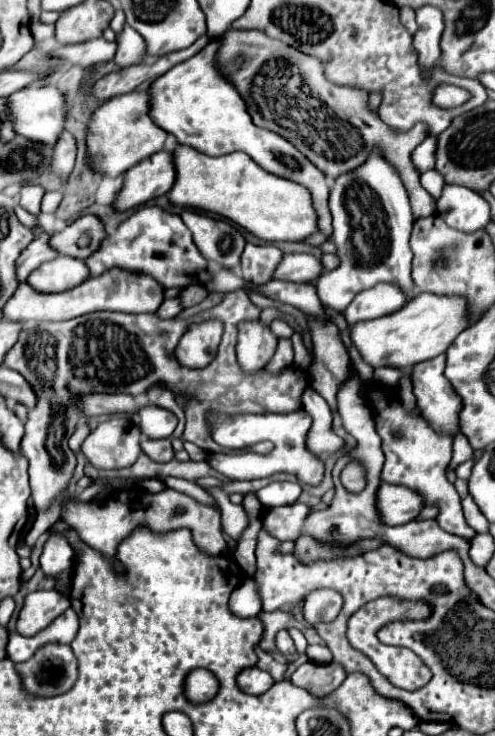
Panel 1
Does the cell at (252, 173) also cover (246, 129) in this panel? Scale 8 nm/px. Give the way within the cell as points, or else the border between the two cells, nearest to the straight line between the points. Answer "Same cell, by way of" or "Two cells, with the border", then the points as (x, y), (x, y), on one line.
Two cells, with the border (194, 148), (208, 156), (215, 157), (231, 154), (232, 152), (245, 152), (264, 170), (276, 174), (276, 176), (299, 182), (305, 187)

